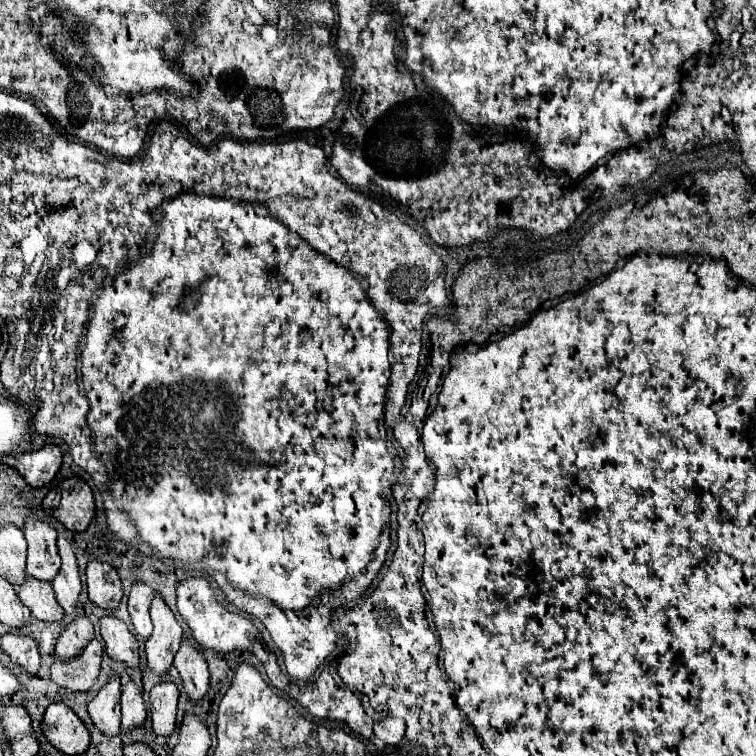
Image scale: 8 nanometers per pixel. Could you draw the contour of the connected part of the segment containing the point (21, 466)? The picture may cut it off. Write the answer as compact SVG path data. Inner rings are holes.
M45 444L37 452L27 452L21 456L3 456L1 464L17 470L31 488L43 488L51 484L61 466L61 450L53 444Z

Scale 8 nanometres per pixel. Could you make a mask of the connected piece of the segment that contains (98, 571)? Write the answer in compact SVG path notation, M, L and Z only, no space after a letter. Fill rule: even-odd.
M91 560L87 566L87 592L89 592L89 600L95 606L107 612L113 612L123 598L121 580L115 568L111 568L109 564Z

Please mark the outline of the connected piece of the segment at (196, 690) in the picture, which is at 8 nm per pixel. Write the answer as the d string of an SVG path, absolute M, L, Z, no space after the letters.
M183 640L179 652L175 654L175 668L179 670L187 698L193 704L199 704L209 690L209 670L205 658L187 640Z

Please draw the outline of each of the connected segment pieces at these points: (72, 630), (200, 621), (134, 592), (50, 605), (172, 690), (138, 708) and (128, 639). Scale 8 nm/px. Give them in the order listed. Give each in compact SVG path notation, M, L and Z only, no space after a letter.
M79 616L63 630L55 646L55 656L63 662L69 662L77 658L93 638L95 638L93 624L89 622L87 616Z
M195 576L195 578L187 578L187 580L179 582L179 586L177 586L177 610L183 616L183 620L187 622L187 626L191 628L191 638L197 644L201 644L203 648L219 652L219 654L231 654L235 650L249 650L251 648L251 652L265 664L269 680L291 680L289 676L285 676L279 670L275 654L265 650L261 640L255 638L255 632L247 632L247 630L257 630L257 626L249 618L241 618L239 614L233 614L227 608L223 608L217 602L211 584L205 578Z
M137 582L137 584L133 584L129 600L127 600L131 622L135 626L135 632L143 640L149 640L149 636L153 632L153 622L151 622L151 616L149 616L149 606L151 606L153 596L155 596L153 590L145 582Z
M25 580L19 588L21 602L31 610L31 614L41 622L61 622L65 618L65 610L57 604L53 596L53 588L49 582L41 580Z
M173 682L157 684L149 694L149 710L153 732L157 736L169 736L175 730L175 712L177 712L177 686Z
M123 674L121 676L121 734L131 732L133 728L141 726L147 718L143 696L133 680Z
M113 614L101 618L101 636L105 642L105 652L113 658L123 662L127 668L139 668L139 644L133 634L129 634L123 620L115 618Z

